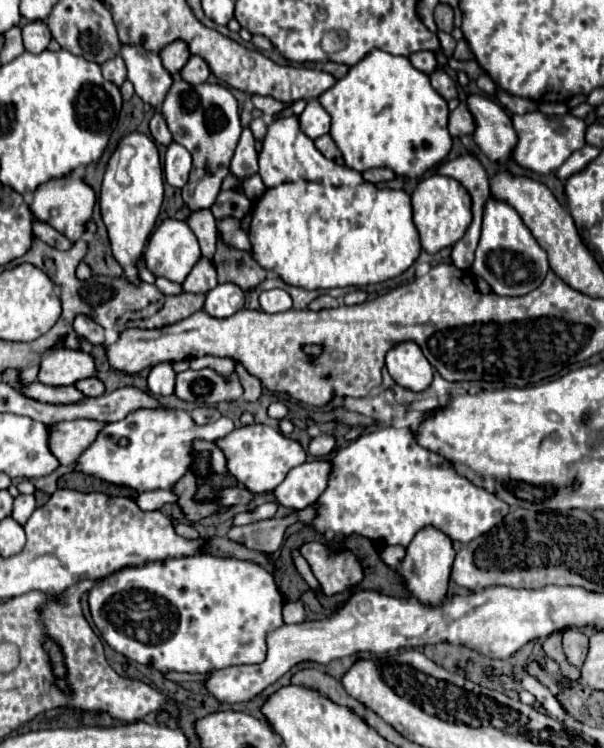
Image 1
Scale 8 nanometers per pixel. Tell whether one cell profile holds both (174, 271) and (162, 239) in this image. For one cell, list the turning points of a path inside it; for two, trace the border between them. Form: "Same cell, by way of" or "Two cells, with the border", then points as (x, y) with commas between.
Same cell, by way of (169, 256)

